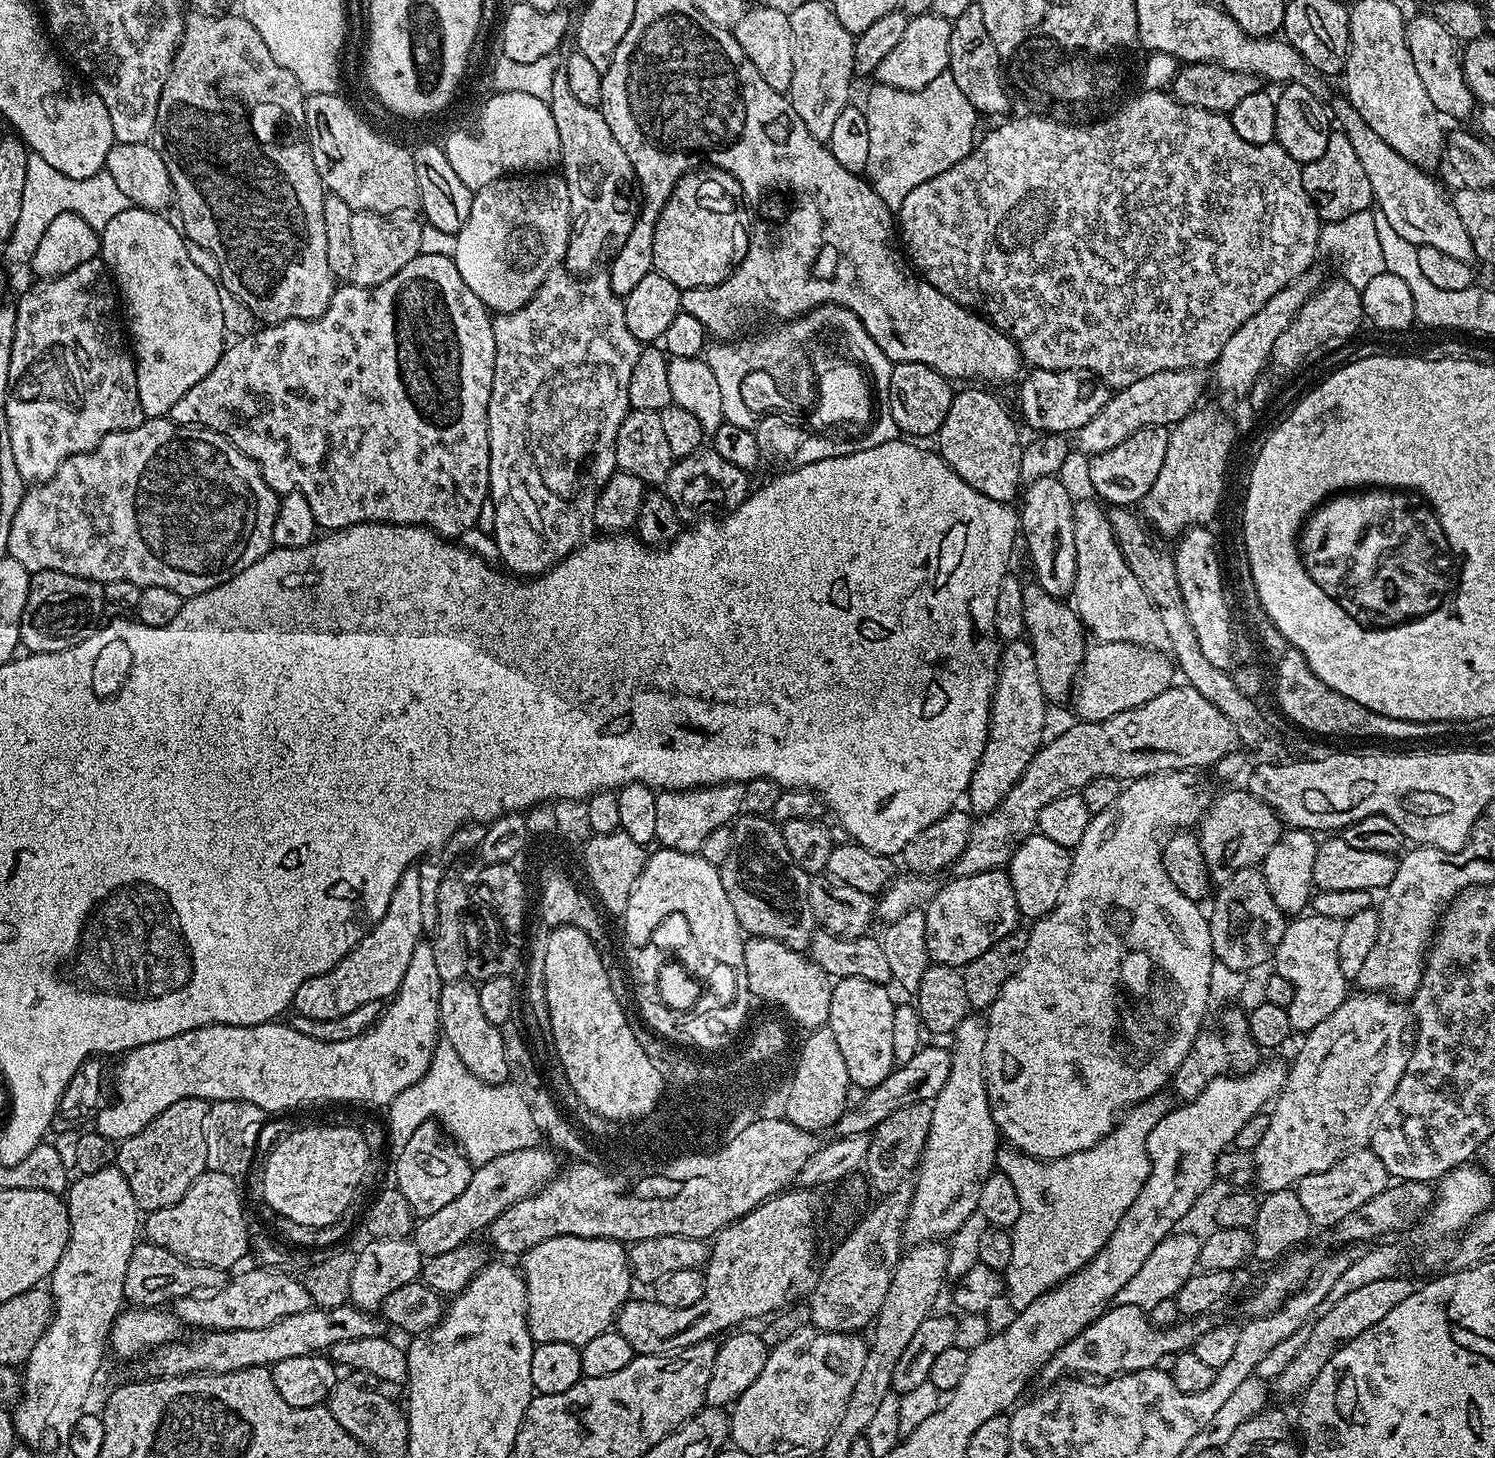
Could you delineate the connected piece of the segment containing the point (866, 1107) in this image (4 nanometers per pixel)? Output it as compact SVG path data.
M921 1047L910 1062L893 1067L892 1073L878 1082L878 1086L867 1089L862 1098L862 1106L848 1108L832 1125L830 1132L836 1138L855 1138L871 1133L873 1128L879 1126L890 1114L894 1114L901 1106L912 1106L917 1102L931 1102L946 1086L946 1078L950 1078L950 1066L952 1065L952 1054L947 1047L928 1048Z

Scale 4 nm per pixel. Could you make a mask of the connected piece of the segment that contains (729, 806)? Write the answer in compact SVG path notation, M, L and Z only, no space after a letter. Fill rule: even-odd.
M729 782L708 788L689 788L686 792L656 792L658 806L655 843L661 848L699 853L704 841L718 827L731 825L743 809L744 784Z

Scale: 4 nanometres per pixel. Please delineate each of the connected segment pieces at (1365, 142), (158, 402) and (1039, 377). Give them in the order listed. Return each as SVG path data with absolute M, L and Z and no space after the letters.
M1343 95L1330 100L1330 112L1338 125L1339 131L1350 138L1362 167L1366 170L1366 178L1370 178L1372 199L1375 207L1394 226L1397 234L1402 234L1406 242L1417 246L1435 246L1445 254L1458 258L1458 262L1472 264L1476 260L1476 251L1470 242L1470 234L1466 234L1466 226L1462 226L1462 218L1458 218L1458 210L1454 210L1451 199L1431 180L1425 169L1412 164L1402 154L1398 154L1354 110L1354 106Z
M130 206L99 229L100 256L114 277L123 307L124 304L128 307L126 332L136 362L138 398L148 418L167 417L174 402L178 402L178 398L182 398L182 394L186 394L194 382L202 382L202 378L214 370L226 347L221 289L213 277L202 274L202 270L194 266L188 253L189 241L182 235L181 229L173 224L159 211Z
M1032 368L1029 376L1025 375L1020 384L1019 419L1029 424L1036 434L1061 433L1074 434L1086 422L1106 406L1110 395L1107 384L1090 372L1075 368L1065 372L1051 372L1041 368Z

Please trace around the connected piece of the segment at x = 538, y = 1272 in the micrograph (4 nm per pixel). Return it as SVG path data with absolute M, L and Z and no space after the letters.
M550 1238L525 1252L522 1263L528 1295L528 1329L536 1344L566 1342L582 1346L590 1338L598 1338L598 1334L613 1327L620 1307L633 1295L634 1277L628 1254L618 1240Z

